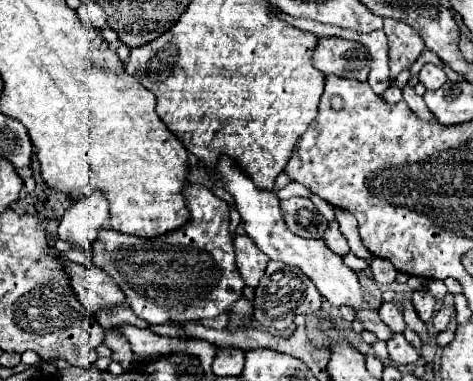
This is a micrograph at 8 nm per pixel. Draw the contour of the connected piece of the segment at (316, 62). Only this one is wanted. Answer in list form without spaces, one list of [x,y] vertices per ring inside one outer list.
[[[337,36],[319,38],[317,50],[313,54],[313,66],[323,74],[367,80],[367,74],[371,70],[371,56],[359,42],[343,40]]]

